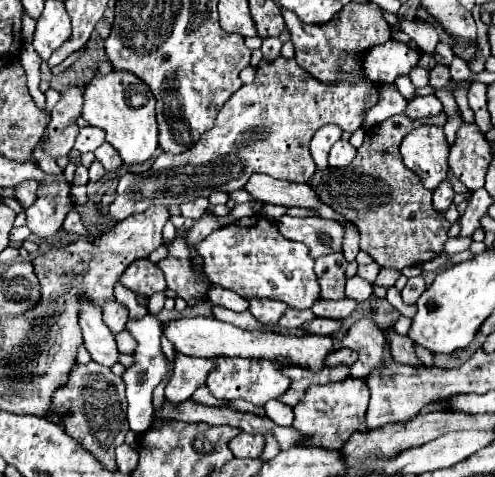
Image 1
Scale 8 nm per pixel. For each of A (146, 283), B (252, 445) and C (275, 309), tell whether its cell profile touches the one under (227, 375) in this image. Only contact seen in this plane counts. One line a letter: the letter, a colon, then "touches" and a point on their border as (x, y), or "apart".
A: apart
B: apart
C: apart

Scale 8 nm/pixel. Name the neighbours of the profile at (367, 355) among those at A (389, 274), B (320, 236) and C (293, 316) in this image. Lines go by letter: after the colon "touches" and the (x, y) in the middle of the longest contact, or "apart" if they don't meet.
A: apart
B: apart
C: apart

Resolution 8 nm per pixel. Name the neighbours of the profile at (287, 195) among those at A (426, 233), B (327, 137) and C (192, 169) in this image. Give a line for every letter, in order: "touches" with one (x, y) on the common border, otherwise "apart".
A: touches (327, 204)
B: apart
C: touches (274, 178)

